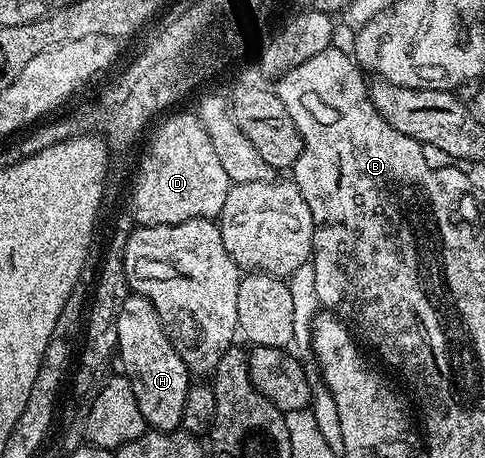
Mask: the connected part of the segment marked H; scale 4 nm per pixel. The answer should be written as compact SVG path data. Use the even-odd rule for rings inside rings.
M129 293L117 319L116 350L119 361L124 362L122 373L130 381L130 389L134 389L145 424L157 431L174 431L182 421L190 372L160 319L161 312L145 295Z

